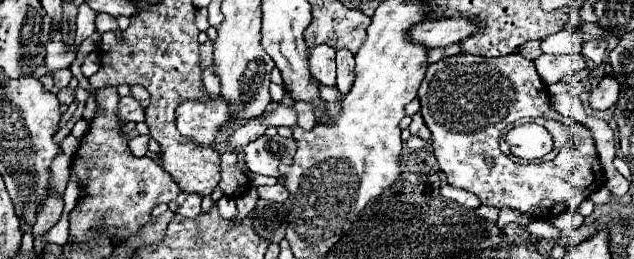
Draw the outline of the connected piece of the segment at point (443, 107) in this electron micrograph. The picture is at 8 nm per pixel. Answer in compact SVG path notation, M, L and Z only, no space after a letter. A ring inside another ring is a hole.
M460 53L456 57L444 57L438 63L428 65L424 83L420 85L420 91L418 91L418 99L420 99L420 115L424 115L424 121L426 121L428 129L432 131L432 149L438 159L440 171L446 175L450 185L462 187L462 189L474 193L476 197L480 197L480 201L484 205L492 205L498 209L510 207L520 213L532 215L534 219L550 221L550 219L558 217L560 213L564 213L566 209L578 207L584 199L588 199L588 195L592 191L596 191L604 183L602 165L598 161L592 133L584 125L580 125L572 119L564 119L560 113L556 113L548 105L548 99L550 99L548 87L542 83L540 75L536 73L534 61L524 59L520 53L512 53L512 55L504 55L504 57L496 57L496 59L478 57L478 55L470 55L470 53ZM522 117L558 119L568 127L570 137L552 161L548 161L548 163L512 163L500 151L498 137L500 137L502 129ZM490 157L494 159L494 165L486 163L486 159L490 159Z

